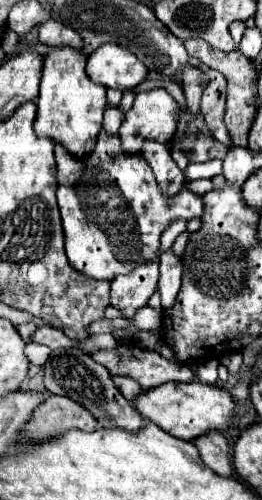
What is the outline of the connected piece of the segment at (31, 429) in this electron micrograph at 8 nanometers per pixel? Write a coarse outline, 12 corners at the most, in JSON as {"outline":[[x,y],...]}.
{"outline":[[50,396],[24,426],[44,440],[62,428],[94,430],[96,418],[66,396]]}

